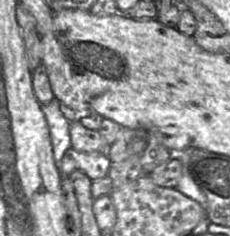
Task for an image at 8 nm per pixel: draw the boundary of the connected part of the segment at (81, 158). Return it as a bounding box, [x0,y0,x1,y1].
[59,147,111,181]

